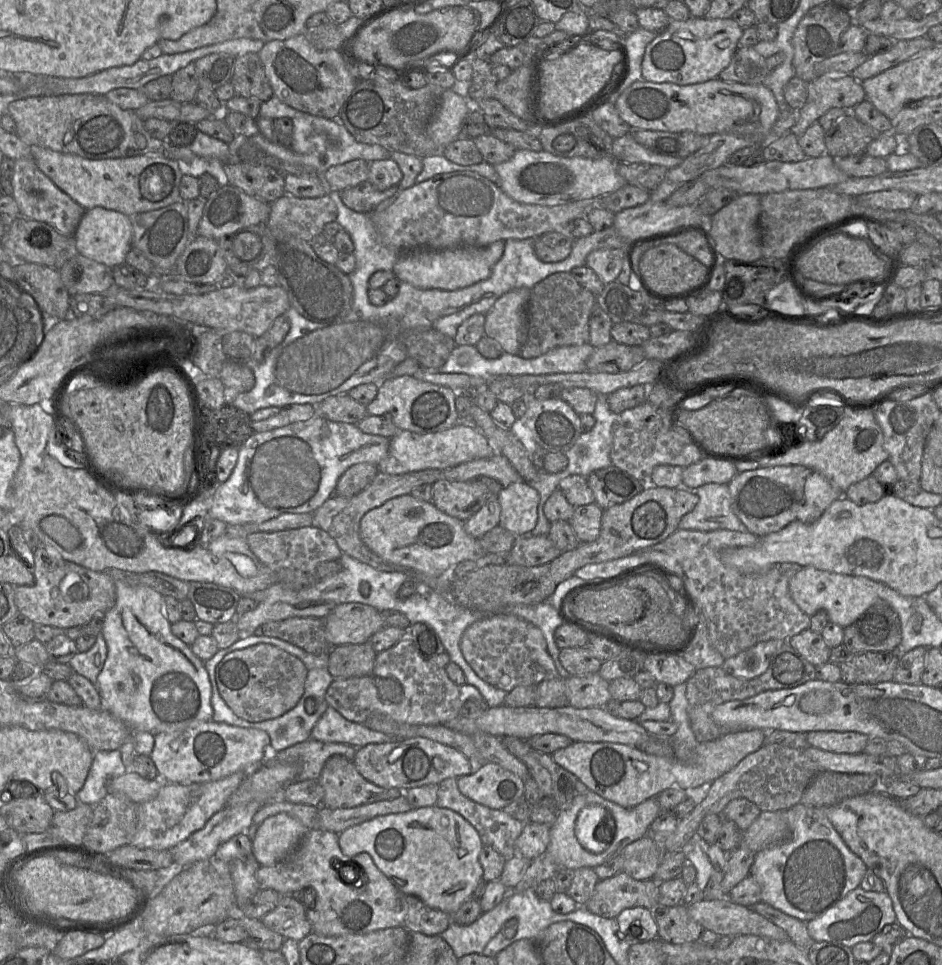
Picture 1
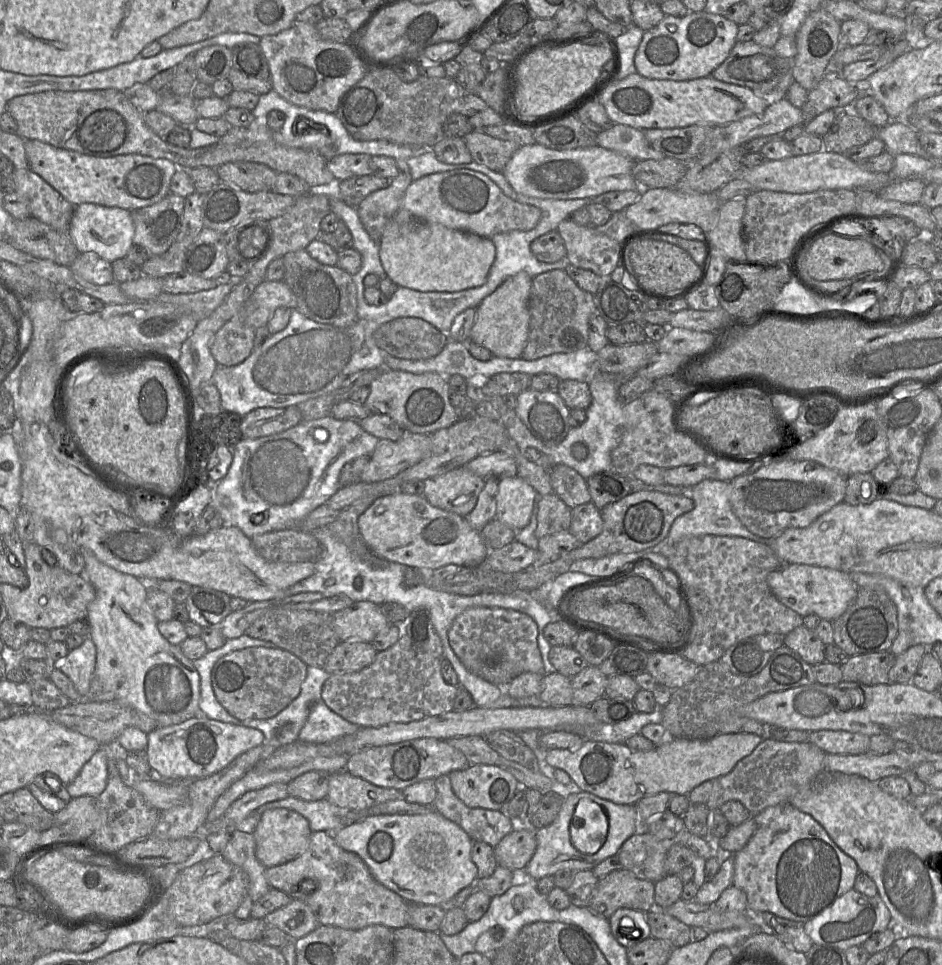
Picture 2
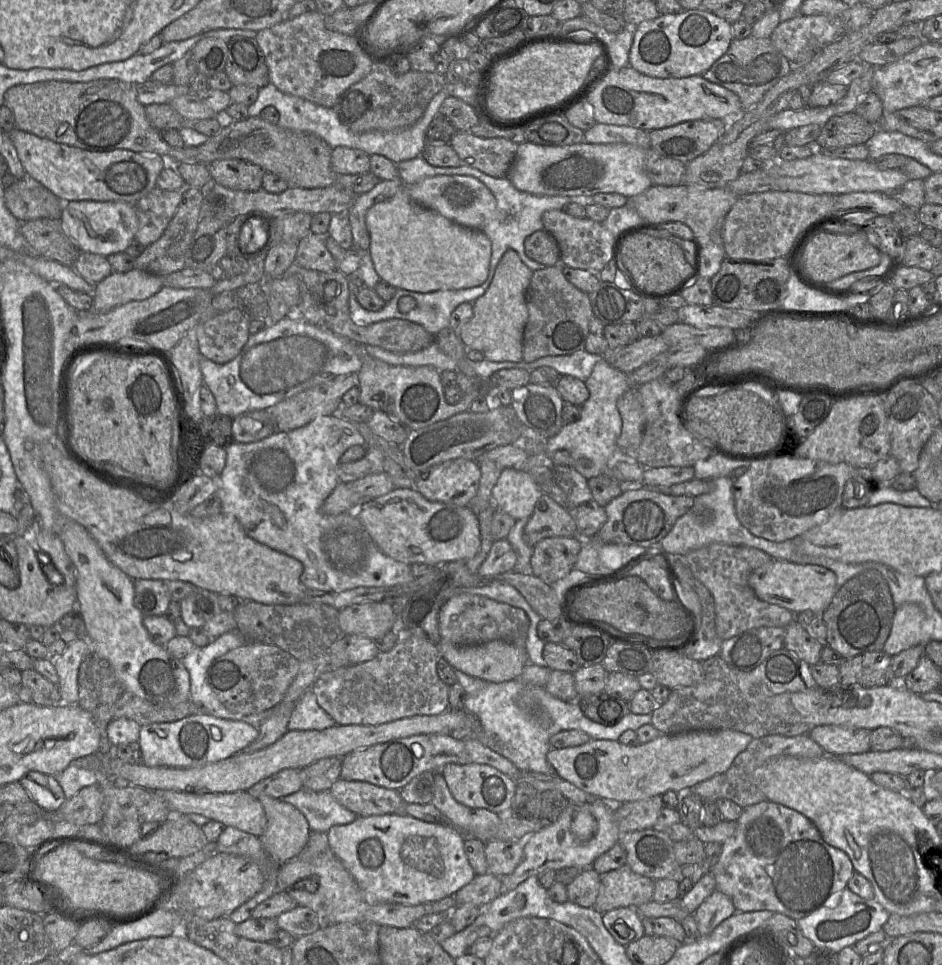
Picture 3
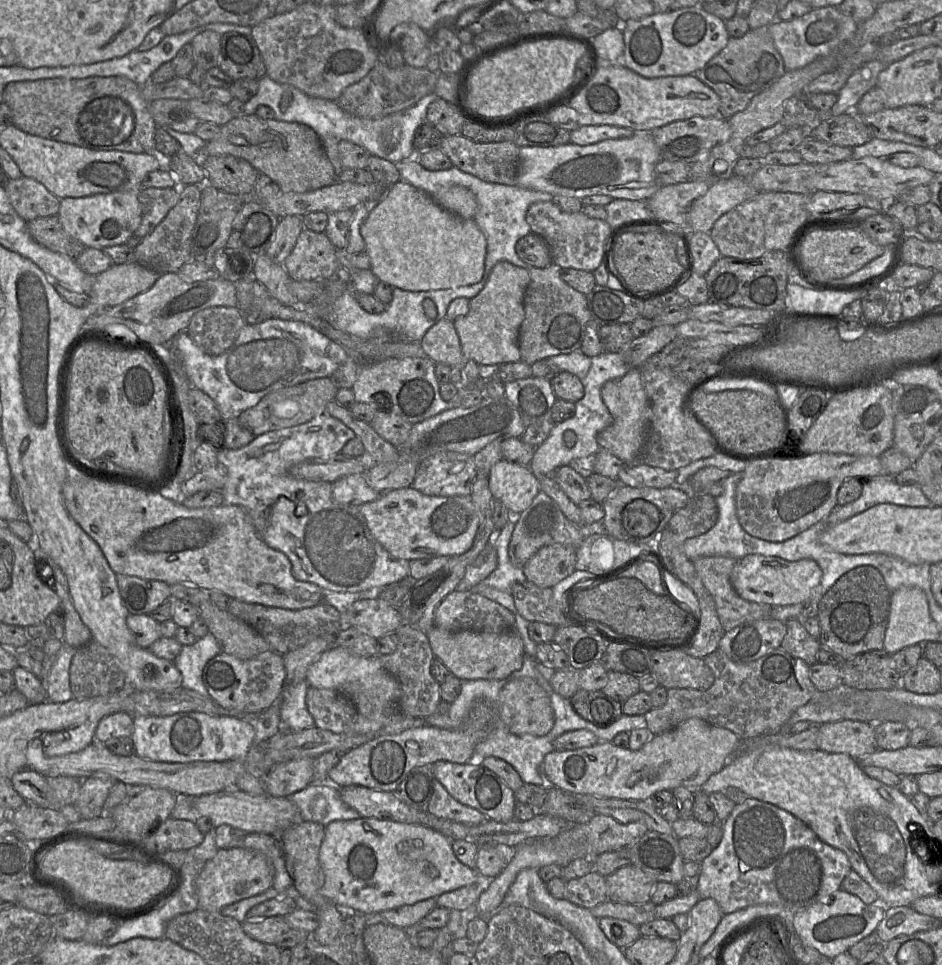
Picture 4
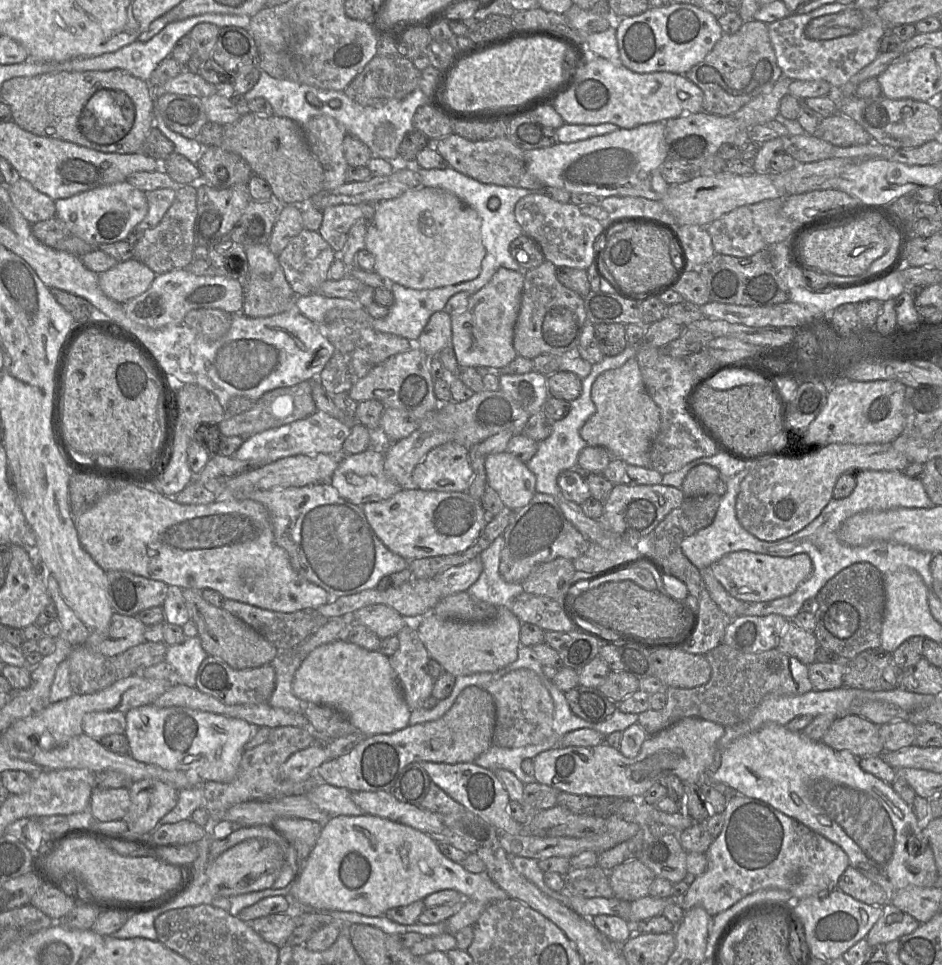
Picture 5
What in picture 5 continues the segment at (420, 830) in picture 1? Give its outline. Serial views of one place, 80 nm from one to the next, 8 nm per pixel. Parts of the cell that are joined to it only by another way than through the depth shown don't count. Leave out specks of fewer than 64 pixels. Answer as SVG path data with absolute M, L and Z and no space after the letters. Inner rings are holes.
M364 814L363 816L340 815L333 817L322 826L321 834L289 895L292 901L319 910L350 911L366 916L381 916L389 909L423 900L426 896L445 889L458 891L467 900L487 904L508 898L508 894L485 872L470 872L460 863L443 855L437 841L429 835L404 824Z

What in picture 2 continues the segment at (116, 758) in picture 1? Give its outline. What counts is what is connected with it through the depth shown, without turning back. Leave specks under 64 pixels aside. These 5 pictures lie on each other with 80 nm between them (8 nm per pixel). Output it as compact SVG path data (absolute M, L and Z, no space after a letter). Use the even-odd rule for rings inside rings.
M101 748L83 766L79 775L66 786L66 789L72 798L90 796L97 799L106 789L107 782L108 758Z

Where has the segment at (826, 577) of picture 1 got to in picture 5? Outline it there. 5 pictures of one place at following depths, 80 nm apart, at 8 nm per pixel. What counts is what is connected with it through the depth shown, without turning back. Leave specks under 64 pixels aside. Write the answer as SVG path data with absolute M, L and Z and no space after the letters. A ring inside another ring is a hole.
M747 550L724 555L711 565L713 575L734 598L744 602L770 601L792 594L810 577L813 565L805 553L790 557L771 556Z

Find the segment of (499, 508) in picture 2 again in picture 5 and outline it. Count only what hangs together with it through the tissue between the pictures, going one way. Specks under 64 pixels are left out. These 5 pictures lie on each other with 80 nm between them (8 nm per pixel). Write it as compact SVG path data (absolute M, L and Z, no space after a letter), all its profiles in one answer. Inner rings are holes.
M507 451L485 458L487 484L512 511L526 506L536 494L536 477L527 465Z

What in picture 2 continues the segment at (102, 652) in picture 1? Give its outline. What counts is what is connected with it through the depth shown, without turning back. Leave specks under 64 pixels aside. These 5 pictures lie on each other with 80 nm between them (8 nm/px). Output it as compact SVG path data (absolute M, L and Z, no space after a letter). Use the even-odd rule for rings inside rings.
M87 637L78 648L70 650L60 662L59 669L73 682L81 696L87 696L96 670L97 651L93 641Z

